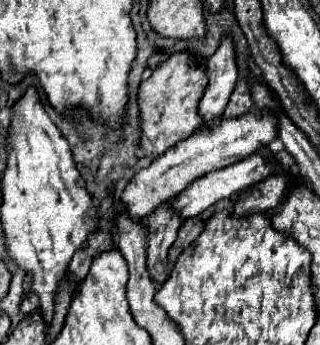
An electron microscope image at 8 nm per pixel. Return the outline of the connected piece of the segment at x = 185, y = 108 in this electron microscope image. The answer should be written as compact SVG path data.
M182 51L160 63L150 77L152 79L142 81L138 93L142 130L140 149L146 153L146 157L160 157L164 151L188 139L196 129L200 129L202 121L198 115L198 101L206 91L208 75L206 67L192 53Z

